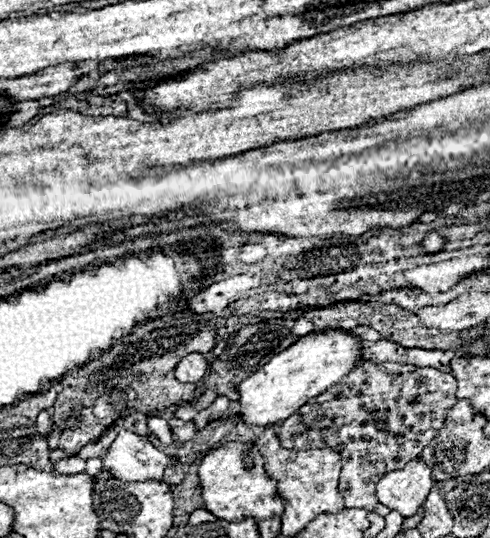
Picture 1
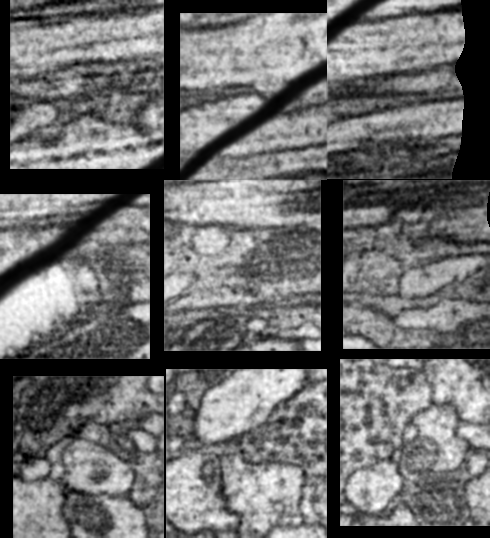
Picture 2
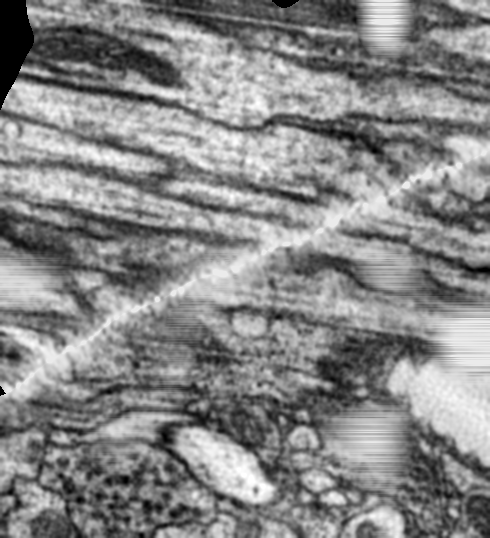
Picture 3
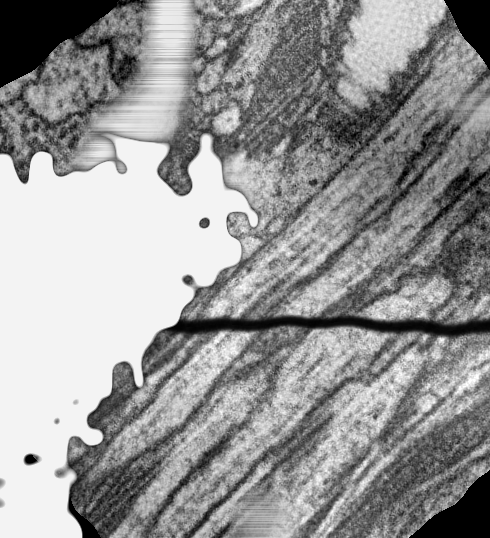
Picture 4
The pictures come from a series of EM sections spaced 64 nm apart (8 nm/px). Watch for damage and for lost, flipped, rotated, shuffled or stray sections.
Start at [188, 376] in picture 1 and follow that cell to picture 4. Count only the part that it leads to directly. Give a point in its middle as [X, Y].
[227, 120]

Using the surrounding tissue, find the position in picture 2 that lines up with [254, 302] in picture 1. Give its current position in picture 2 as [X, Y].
[214, 293]

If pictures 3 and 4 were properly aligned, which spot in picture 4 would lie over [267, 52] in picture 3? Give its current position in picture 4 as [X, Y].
[389, 437]

